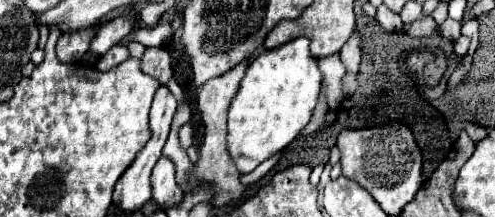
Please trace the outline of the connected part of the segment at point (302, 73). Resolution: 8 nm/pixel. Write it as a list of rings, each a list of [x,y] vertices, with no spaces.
[[[297,37],[295,41],[289,41],[277,49],[263,51],[251,61],[245,79],[241,81],[241,89],[229,109],[229,153],[237,163],[239,173],[253,171],[265,159],[285,149],[299,135],[299,131],[309,123],[311,113],[317,105],[321,83],[323,83],[323,73],[319,69],[319,61],[309,51],[307,37]]]

